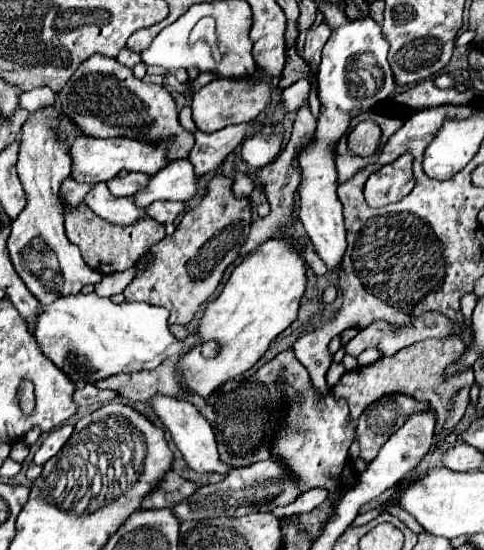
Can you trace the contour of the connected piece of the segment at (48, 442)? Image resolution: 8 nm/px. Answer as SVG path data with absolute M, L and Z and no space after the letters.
M64 425L64 427L60 427L58 431L52 431L50 435L46 435L44 439L42 439L42 443L40 443L40 449L36 451L36 455L34 455L34 463L36 465L44 465L50 457L54 457L62 447L64 447L64 443L68 441L68 437L72 435L72 425Z

